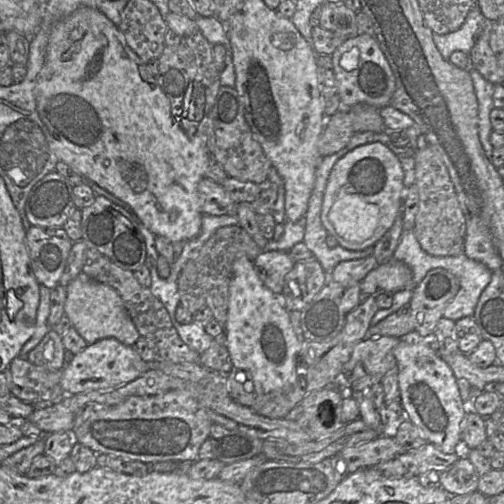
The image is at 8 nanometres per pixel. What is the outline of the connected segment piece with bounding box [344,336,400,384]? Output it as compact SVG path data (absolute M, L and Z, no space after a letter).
M392 336L365 337L354 346L349 361L344 365L344 373L348 374L357 363L362 363L371 373L371 383L381 382L389 370L397 367L394 349L399 342L399 338Z

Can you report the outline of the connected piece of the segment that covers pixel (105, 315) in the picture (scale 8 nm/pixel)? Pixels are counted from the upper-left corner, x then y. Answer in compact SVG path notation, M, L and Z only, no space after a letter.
M82 272L66 286L64 312L88 345L104 338L115 338L124 345L133 346L139 339L138 330L118 292Z

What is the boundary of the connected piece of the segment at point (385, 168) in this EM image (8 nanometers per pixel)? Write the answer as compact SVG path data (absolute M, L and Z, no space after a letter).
M381 142L352 149L335 163L330 172L321 209L324 228L345 249L373 247L401 212L405 192L403 179L398 156Z

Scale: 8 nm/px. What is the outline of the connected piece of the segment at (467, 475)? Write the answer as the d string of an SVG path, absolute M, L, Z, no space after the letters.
M464 456L442 471L439 477L441 487L449 495L462 495L477 491L480 476L471 461Z

